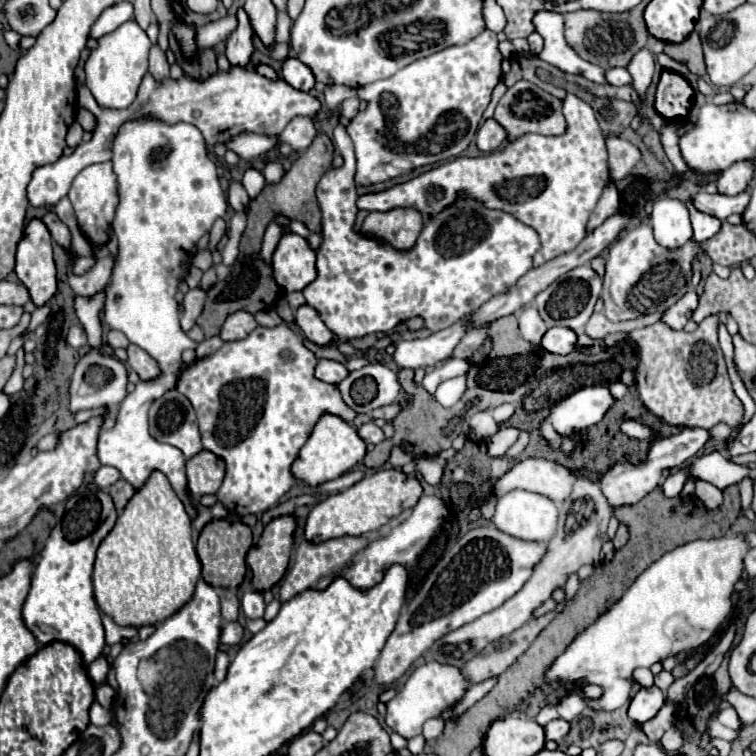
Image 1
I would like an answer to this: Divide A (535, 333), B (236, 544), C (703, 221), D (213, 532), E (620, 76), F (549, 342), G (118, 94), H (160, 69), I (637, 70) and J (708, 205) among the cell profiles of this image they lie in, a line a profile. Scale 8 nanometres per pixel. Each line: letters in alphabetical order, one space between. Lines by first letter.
A
B D
C
E
F
G
H
I
J

